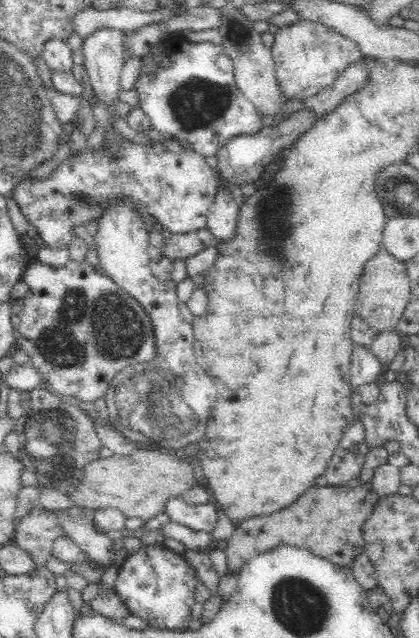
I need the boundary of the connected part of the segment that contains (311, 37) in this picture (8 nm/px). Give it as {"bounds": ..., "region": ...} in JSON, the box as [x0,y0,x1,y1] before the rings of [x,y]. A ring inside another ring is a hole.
{"bounds":[271,19,363,99],"region":[[[307,19],[280,27],[274,35],[271,50],[281,89],[289,98],[298,99],[307,99],[318,90],[333,84],[350,64],[363,58],[357,43],[347,38],[340,30],[323,21]]]}

